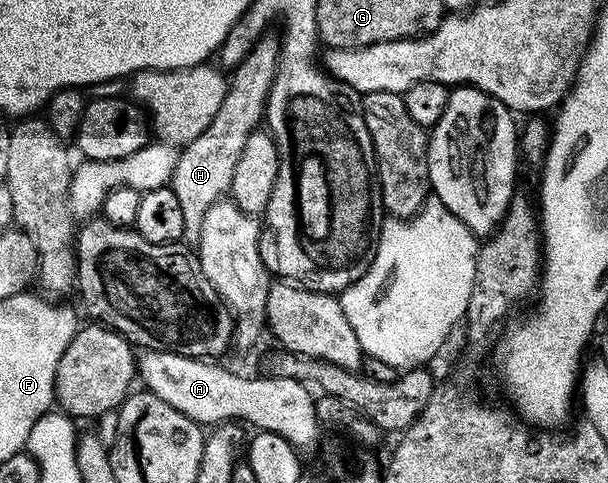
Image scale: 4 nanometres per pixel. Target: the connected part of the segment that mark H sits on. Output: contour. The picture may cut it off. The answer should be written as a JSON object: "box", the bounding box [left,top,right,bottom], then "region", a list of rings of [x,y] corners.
{"box":[169,34,282,241],"region":[[[263,34],[247,52],[247,56],[233,69],[234,77],[228,80],[228,87],[219,99],[216,114],[206,121],[204,134],[200,134],[181,149],[174,176],[169,187],[174,189],[180,210],[184,210],[185,239],[197,241],[198,231],[204,222],[204,214],[210,204],[223,199],[230,191],[232,170],[244,150],[248,134],[254,132],[263,123],[266,114],[266,99],[274,85],[274,76],[278,73],[278,56],[282,45],[277,35]]]}

